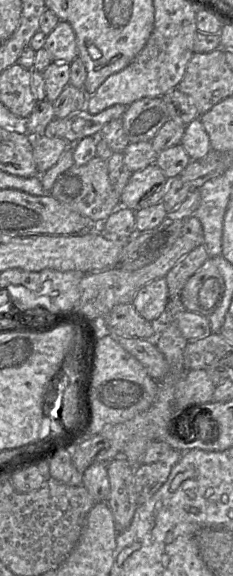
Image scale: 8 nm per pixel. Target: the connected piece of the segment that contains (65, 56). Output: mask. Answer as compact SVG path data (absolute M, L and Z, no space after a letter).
M59 20L47 35L43 48L49 52L53 62L71 63L78 57L75 33L71 25Z

